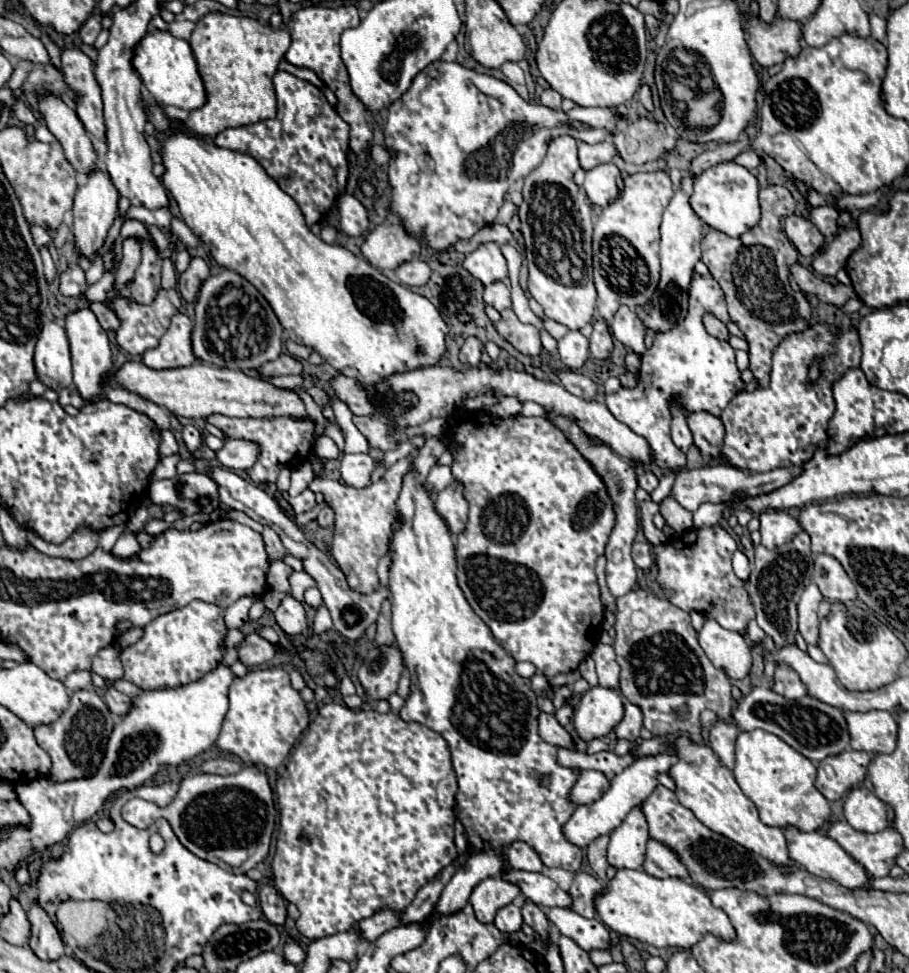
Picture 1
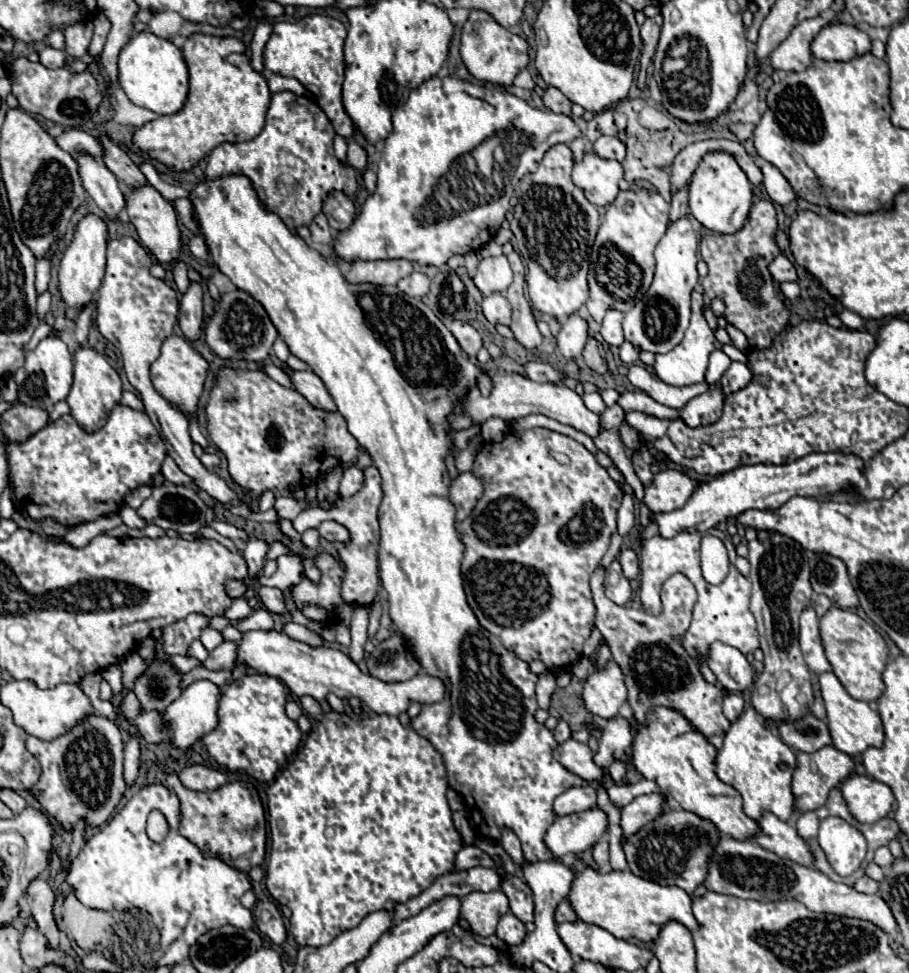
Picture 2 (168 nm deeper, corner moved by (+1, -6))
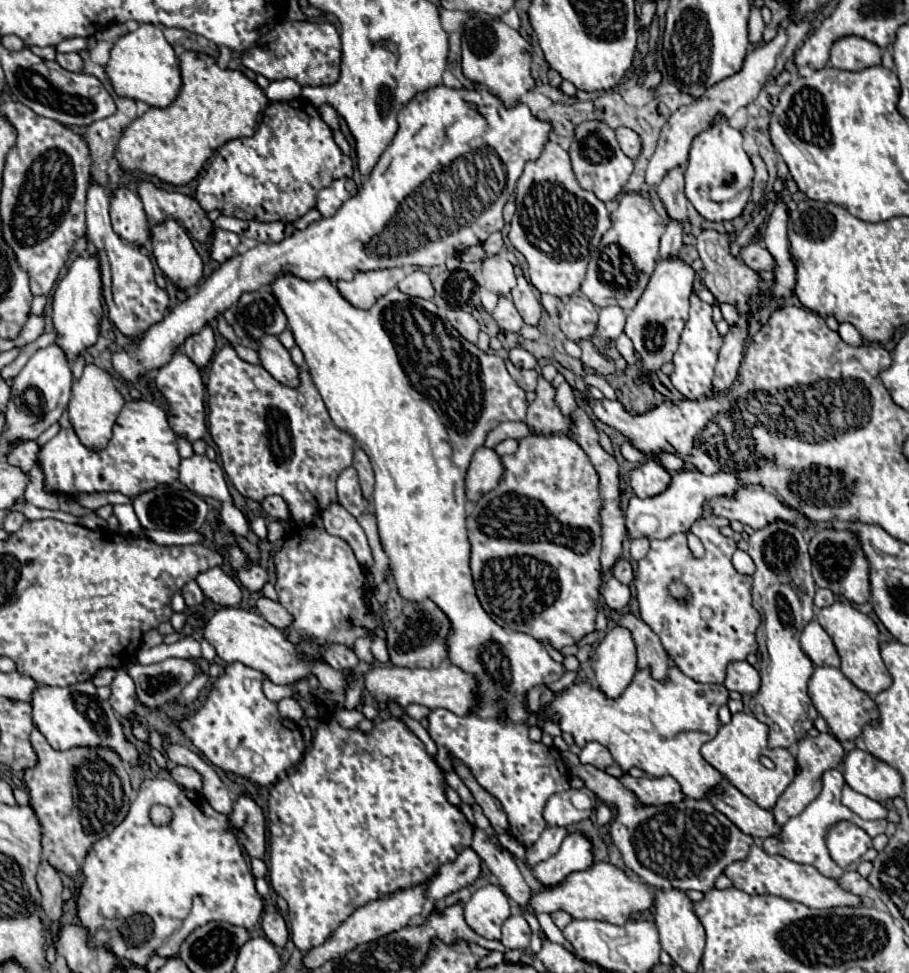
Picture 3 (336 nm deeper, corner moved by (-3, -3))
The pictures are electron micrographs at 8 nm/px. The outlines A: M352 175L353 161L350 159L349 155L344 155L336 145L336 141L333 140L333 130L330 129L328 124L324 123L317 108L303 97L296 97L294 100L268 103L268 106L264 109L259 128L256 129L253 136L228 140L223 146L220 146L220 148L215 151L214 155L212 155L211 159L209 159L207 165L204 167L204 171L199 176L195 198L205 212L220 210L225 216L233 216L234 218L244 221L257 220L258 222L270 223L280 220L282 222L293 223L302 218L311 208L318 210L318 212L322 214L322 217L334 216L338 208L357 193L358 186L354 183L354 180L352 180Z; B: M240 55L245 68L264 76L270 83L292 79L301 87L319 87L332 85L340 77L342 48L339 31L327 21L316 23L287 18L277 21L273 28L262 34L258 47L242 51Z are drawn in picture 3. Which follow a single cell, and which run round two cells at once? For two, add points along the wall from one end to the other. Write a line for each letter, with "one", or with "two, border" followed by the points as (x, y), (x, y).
A: two, border (351, 177), (343, 176), (331, 180), (316, 195), (314, 207)
B: one

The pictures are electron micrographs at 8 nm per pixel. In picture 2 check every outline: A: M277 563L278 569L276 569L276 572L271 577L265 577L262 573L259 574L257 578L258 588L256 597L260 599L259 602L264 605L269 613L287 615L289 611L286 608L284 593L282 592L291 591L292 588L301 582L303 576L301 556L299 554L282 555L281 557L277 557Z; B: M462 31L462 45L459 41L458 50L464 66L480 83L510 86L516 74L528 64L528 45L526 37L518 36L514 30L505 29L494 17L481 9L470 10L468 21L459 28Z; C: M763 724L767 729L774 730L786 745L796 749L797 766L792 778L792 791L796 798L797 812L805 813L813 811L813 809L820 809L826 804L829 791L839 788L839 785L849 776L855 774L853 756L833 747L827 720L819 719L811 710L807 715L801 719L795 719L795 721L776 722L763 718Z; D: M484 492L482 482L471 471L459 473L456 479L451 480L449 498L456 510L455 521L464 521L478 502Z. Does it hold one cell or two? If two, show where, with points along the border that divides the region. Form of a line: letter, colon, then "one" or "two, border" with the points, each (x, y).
A: two, border (258, 586), (277, 587), (283, 591)
B: one
C: two, border (832, 746), (822, 746), (813, 752), (797, 752)
D: one

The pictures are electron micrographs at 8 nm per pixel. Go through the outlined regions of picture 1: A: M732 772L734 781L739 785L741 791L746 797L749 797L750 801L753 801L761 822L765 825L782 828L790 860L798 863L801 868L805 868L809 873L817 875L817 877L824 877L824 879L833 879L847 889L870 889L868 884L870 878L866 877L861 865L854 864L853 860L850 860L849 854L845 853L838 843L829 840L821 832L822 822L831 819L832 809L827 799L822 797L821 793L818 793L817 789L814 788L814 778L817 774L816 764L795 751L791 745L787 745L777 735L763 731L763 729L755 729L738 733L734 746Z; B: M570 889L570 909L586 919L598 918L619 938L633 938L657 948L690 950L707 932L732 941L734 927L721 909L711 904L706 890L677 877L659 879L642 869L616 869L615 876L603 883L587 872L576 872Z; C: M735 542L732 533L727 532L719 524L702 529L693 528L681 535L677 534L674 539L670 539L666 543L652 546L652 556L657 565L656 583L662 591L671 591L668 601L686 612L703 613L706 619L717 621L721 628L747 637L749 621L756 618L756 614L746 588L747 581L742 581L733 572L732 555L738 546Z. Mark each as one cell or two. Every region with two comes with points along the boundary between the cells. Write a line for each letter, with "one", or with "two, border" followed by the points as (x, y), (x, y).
A: two, border (782, 828), (788, 824), (793, 824), (800, 830), (820, 830)
B: two, border (604, 883), (592, 899), (597, 917)
C: one

